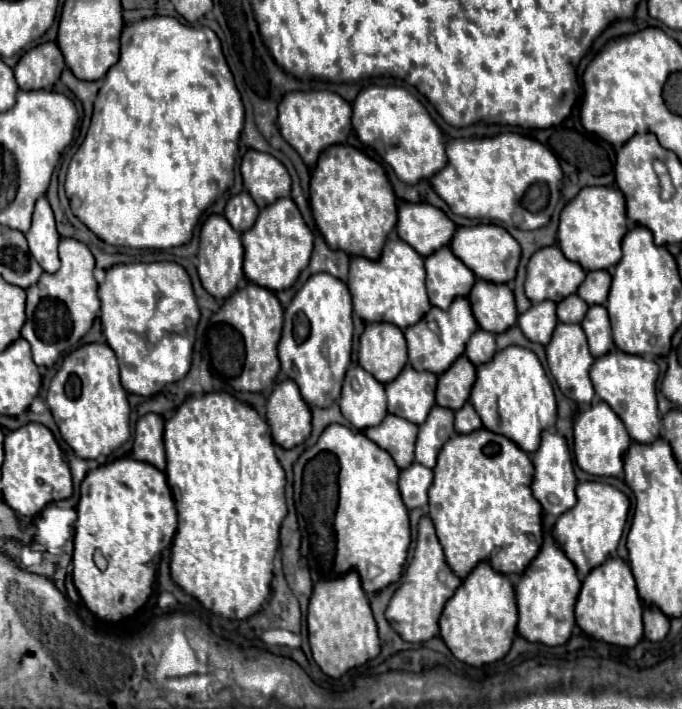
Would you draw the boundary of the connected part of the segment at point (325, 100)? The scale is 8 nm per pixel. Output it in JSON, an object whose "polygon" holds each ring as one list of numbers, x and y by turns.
{"polygon":[[297,90,289,92,279,104,279,130,281,136,299,152,307,166,315,166,321,150,331,144,345,142,351,130,351,104,343,100,337,92,329,90]]}

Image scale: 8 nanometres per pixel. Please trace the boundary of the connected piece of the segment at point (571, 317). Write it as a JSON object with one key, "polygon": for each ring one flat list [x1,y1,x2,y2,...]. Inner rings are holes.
{"polygon":[[577,294,567,296,567,300,561,300,557,304,557,316,561,322,581,322,587,312,587,302,581,300]]}

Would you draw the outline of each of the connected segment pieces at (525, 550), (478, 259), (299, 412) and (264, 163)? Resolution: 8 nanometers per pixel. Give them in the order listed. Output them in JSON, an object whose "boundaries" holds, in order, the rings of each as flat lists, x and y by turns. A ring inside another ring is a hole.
{"boundaries":[[[487,428,469,432,467,436,455,434,441,448,437,466,433,468,435,480,429,488,429,516,437,528,437,538,445,550,449,568,465,578,481,560,487,560,495,570,503,574,521,574,523,568,537,556,543,542,543,510,531,494,533,464,529,454,523,452,513,440,499,436]],[[497,224,459,226,449,248,455,252,455,256,459,256,459,260,463,260,463,264,467,264,467,268,471,268,475,272,477,278,497,282,497,284,509,282,515,278,521,248,519,248,517,240,505,228,501,228]],[[293,380,279,382,267,398,267,424,273,442,283,448,293,448,311,434,311,408,303,404]],[[247,150,241,162,243,186,259,208,273,204,277,198,291,194,291,178,287,168,271,154]]]}

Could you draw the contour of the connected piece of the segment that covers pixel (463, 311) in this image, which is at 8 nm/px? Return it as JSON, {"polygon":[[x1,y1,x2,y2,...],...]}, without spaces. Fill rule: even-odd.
{"polygon":[[459,296,459,300,455,300,455,304,451,304,451,308,447,310,433,306,417,324,403,330,409,348,409,364,413,368,429,370,435,374,445,372,453,364,453,360,463,354,465,344,475,330,479,330,479,326,477,320,473,318,471,306,467,304,467,298]]}

